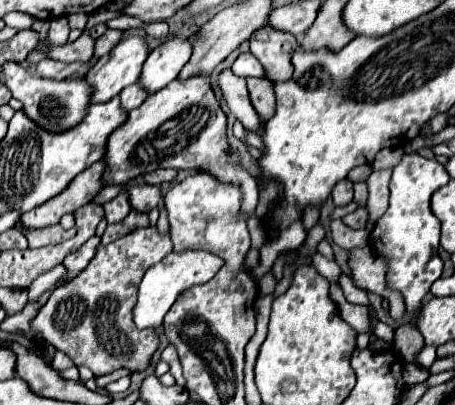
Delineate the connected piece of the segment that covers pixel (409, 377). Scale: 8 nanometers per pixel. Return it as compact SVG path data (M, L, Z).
M405 363L403 365L403 379L407 385L415 385L415 383L423 383L429 377L429 373L425 369L415 367L413 363Z

